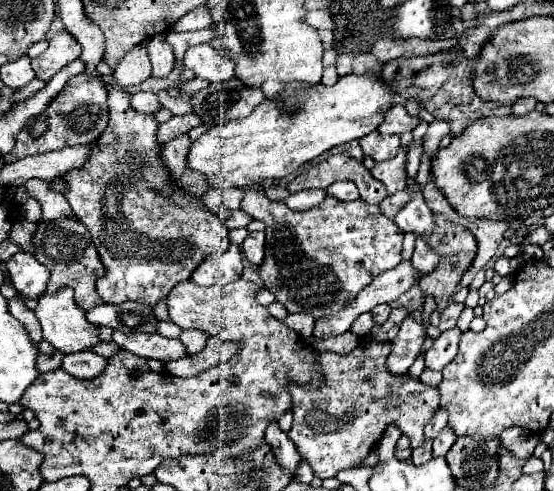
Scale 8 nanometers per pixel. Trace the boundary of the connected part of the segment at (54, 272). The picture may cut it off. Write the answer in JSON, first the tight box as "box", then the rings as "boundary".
{"box":[33,217,103,311],"boundary":[[[59,217],[55,221],[41,219],[37,223],[37,231],[33,233],[33,255],[39,263],[47,265],[47,269],[51,271],[47,283],[49,293],[55,293],[59,287],[71,287],[75,291],[75,303],[83,311],[89,311],[91,307],[103,303],[103,299],[95,291],[95,281],[103,275],[103,265],[93,245],[91,233],[79,219],[75,217]]]}

